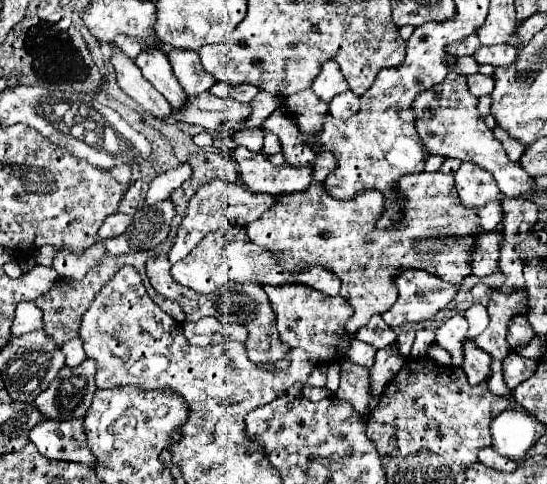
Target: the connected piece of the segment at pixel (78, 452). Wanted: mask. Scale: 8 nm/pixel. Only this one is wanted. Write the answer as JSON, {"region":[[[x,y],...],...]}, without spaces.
{"region":[[[84,418],[44,420],[30,432],[30,440],[38,448],[38,452],[50,460],[80,462],[96,468],[98,462],[88,450],[82,422]]]}

